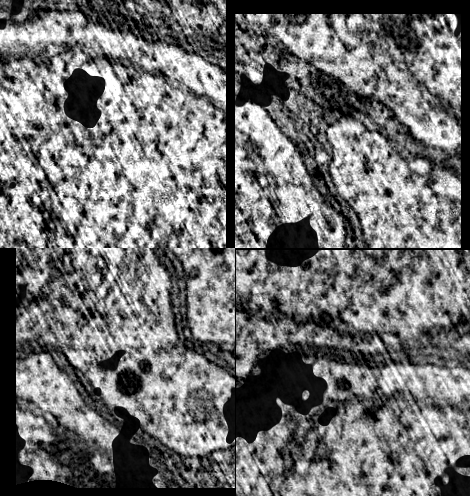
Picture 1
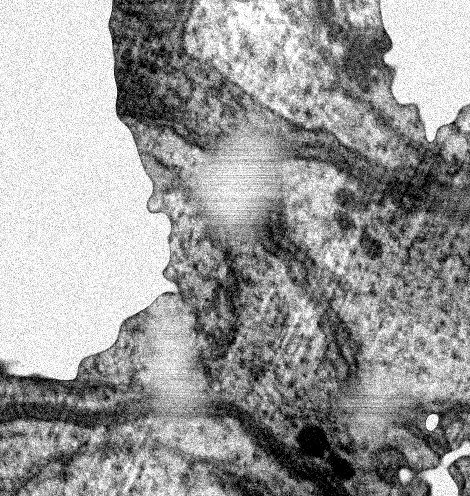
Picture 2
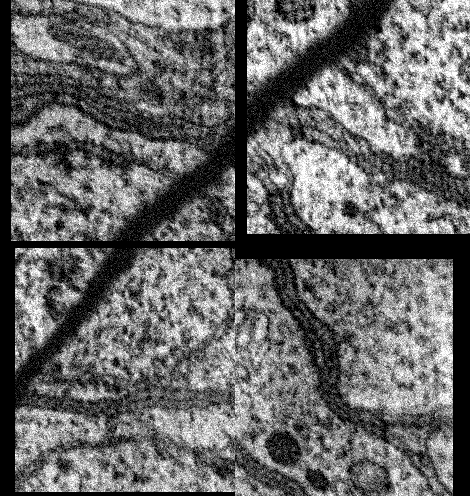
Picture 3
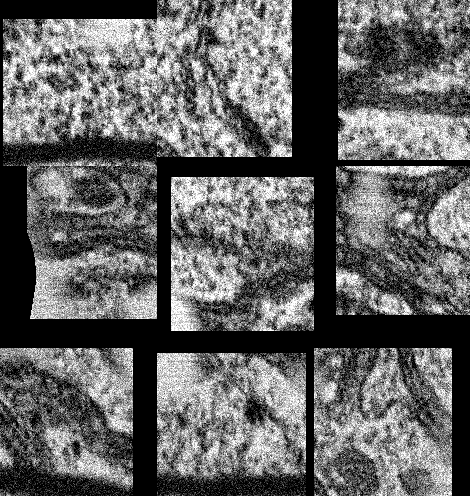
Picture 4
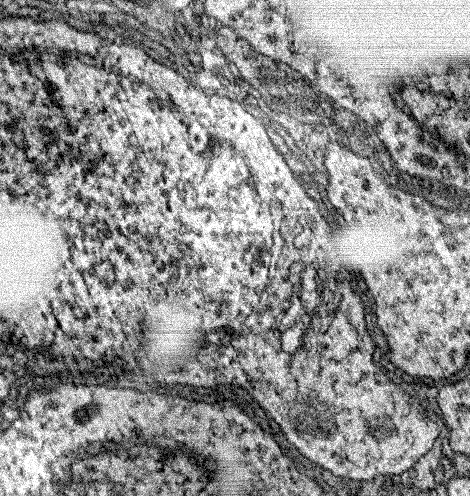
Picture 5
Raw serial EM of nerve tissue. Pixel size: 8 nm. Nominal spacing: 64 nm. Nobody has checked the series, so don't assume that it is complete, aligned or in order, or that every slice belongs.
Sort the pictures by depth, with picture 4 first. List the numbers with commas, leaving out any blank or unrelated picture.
4, 5, 1, 3, 2

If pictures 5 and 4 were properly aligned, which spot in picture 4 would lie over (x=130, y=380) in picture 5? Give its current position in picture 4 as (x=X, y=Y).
(x=367, y=93)

